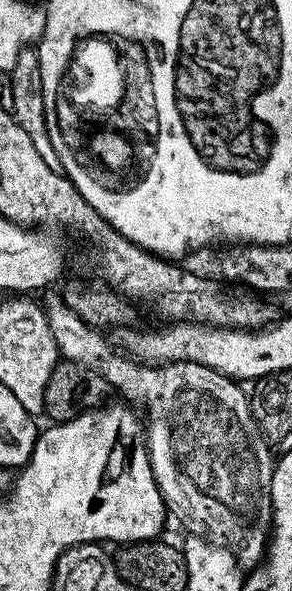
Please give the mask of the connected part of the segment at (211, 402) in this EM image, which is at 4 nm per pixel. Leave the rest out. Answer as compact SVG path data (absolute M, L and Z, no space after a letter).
M53 292L45 301L45 313L47 315L47 323L49 324L49 332L53 332L53 340L55 346L59 350L60 355L66 361L75 362L78 366L82 366L85 370L97 372L105 379L108 387L120 390L124 394L126 401L131 404L140 402L141 405L147 406L147 418L145 414L145 437L147 440L147 453L151 455L151 471L155 477L156 484L159 485L159 491L163 497L166 509L171 510L191 529L190 533L195 536L206 536L210 541L216 544L222 544L232 551L240 563L244 567L251 568L256 565L264 557L265 547L269 542L269 531L273 526L273 511L271 509L271 477L275 471L275 462L273 454L271 458L272 447L259 430L259 425L255 423L255 417L251 415L251 400L246 389L242 390L240 383L234 378L227 378L224 374L219 374L213 368L209 368L205 364L197 364L196 362L164 362L162 364L148 364L145 362L137 362L134 358L120 352L110 341L107 342L102 338L104 336L98 329L91 327L81 318L77 316L77 312L73 312L63 303L60 295Z

